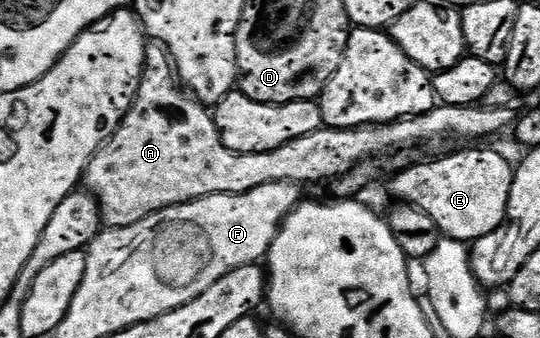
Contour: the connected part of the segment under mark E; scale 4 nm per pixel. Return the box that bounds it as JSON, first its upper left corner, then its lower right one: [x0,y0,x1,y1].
[390,150,514,244]

